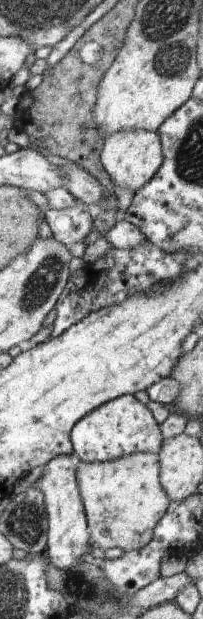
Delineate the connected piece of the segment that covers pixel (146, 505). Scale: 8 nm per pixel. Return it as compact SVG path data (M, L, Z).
M139 452L115 461L95 463L75 458L79 491L90 526L91 548L107 551L117 547L127 552L147 547L171 503L170 494L163 489L160 454Z

